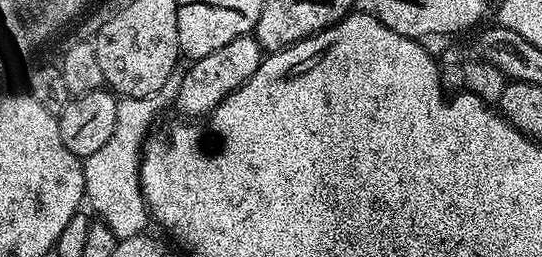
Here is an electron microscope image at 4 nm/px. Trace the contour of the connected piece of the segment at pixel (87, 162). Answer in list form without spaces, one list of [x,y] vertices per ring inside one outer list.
[[[176,66],[173,74],[165,78],[161,90],[153,90],[153,94],[145,94],[145,98],[122,97],[117,106],[117,126],[113,126],[113,134],[109,134],[109,142],[105,142],[101,150],[96,150],[83,160],[85,174],[83,194],[86,203],[88,205],[91,203],[92,210],[99,215],[96,217],[107,224],[109,230],[113,230],[116,241],[144,235],[146,228],[143,227],[149,224],[149,213],[146,204],[143,203],[140,180],[140,161],[145,137],[152,125],[156,123],[155,115],[162,108],[169,104],[174,105],[178,101],[179,91],[184,82],[185,71],[182,67]]]

